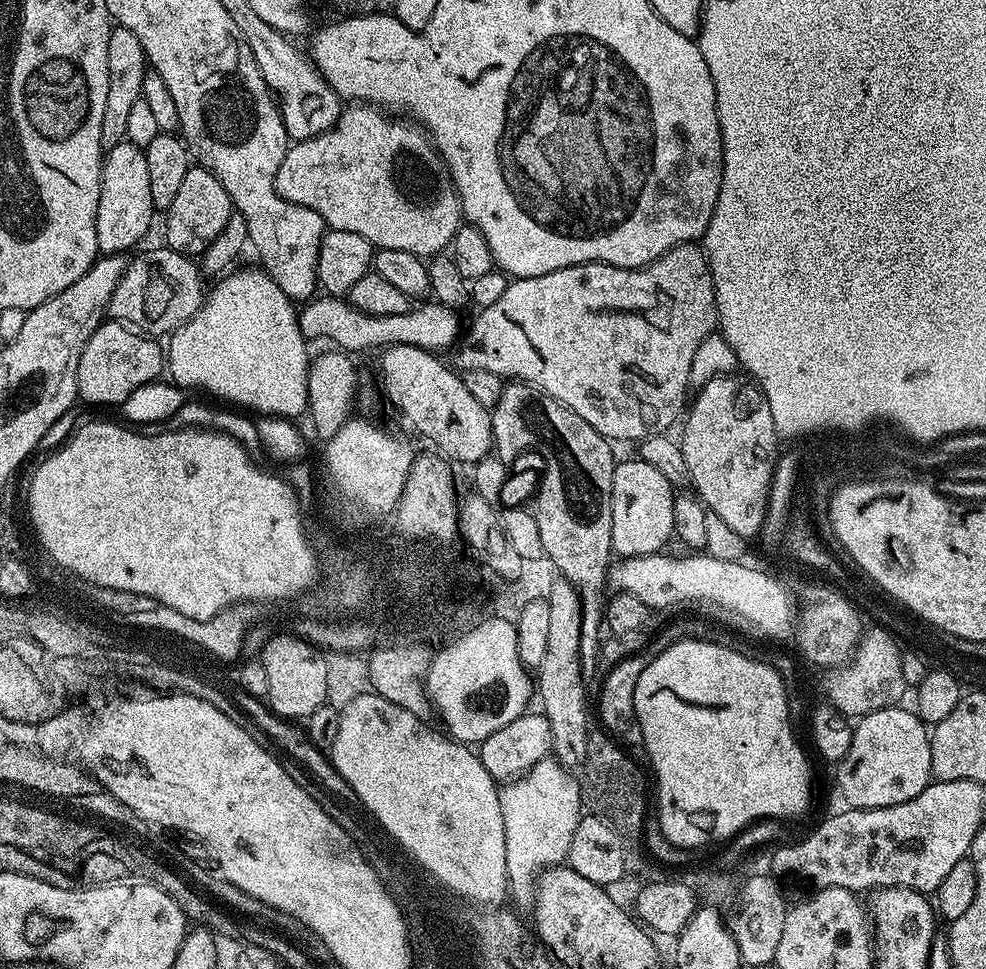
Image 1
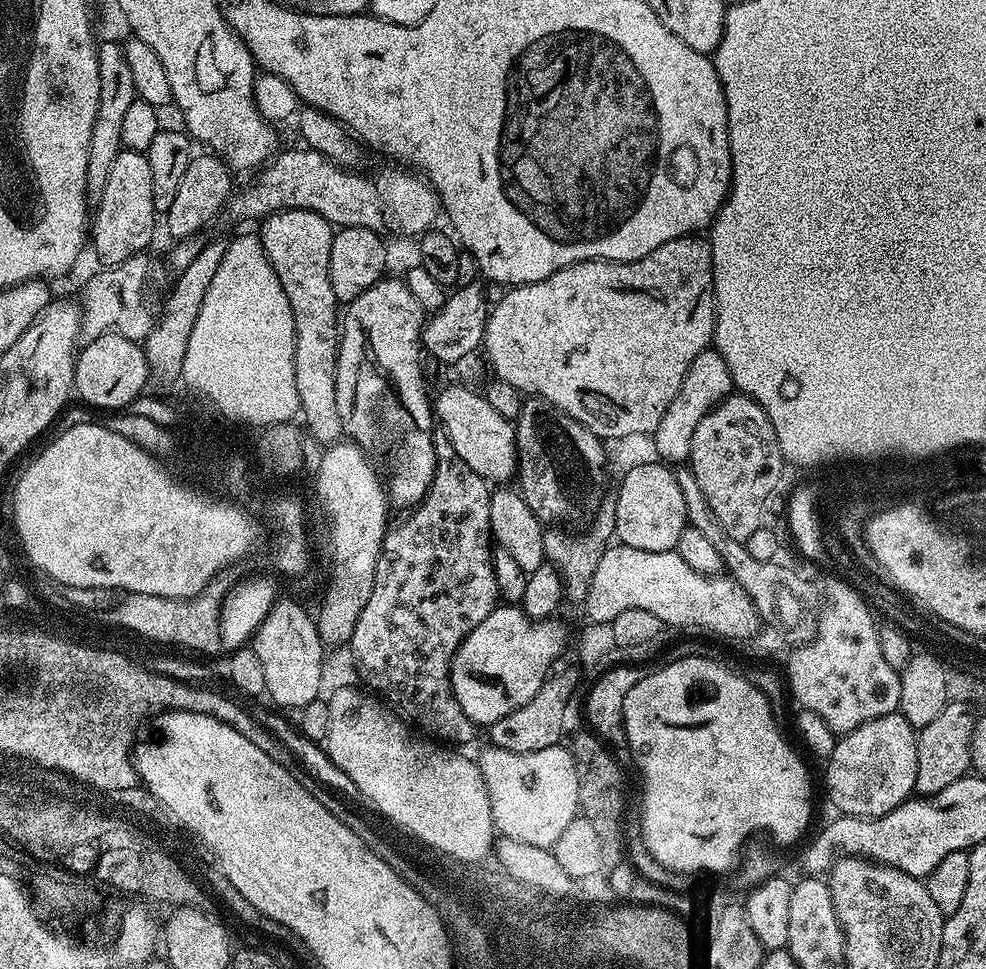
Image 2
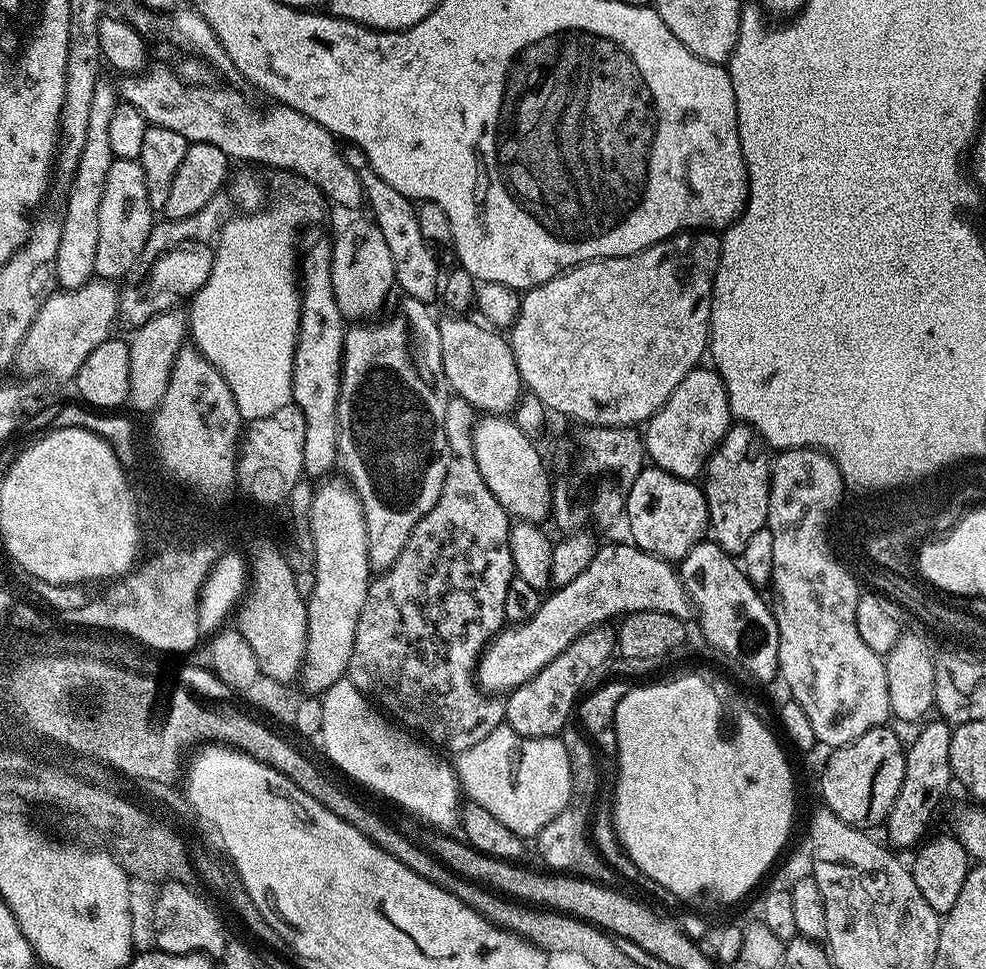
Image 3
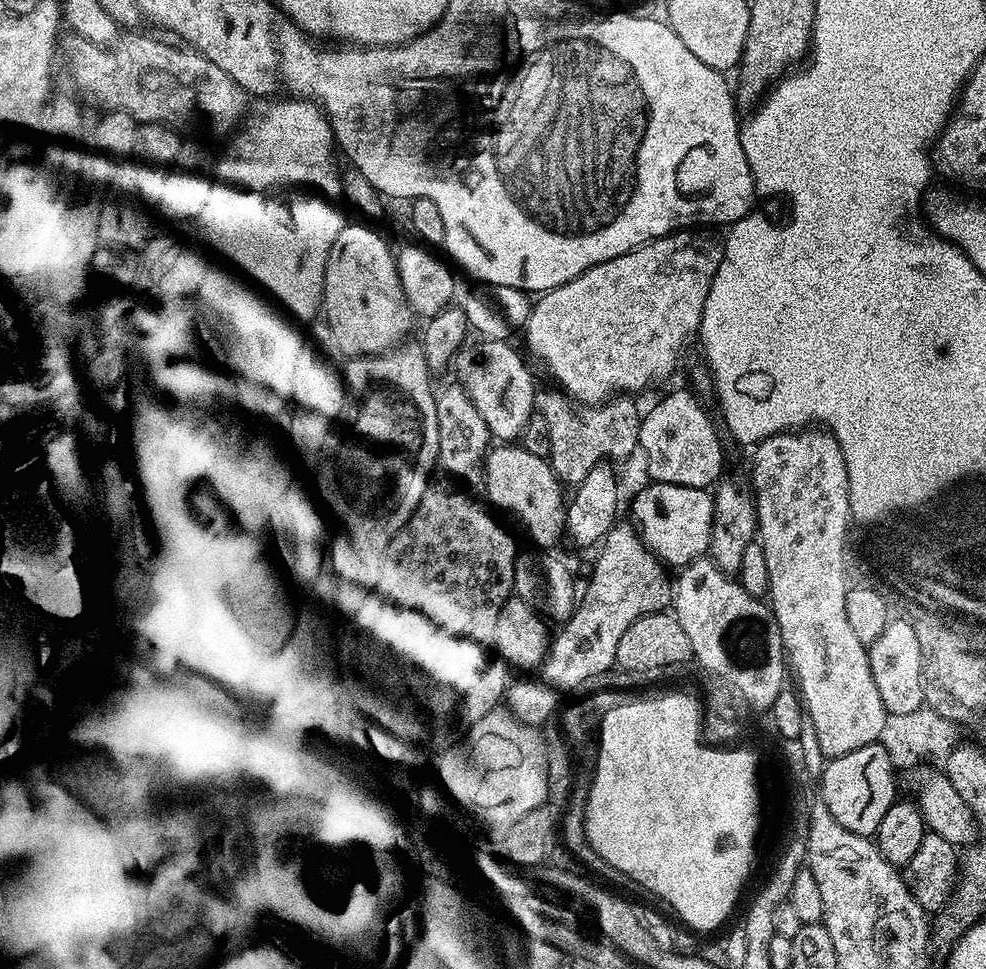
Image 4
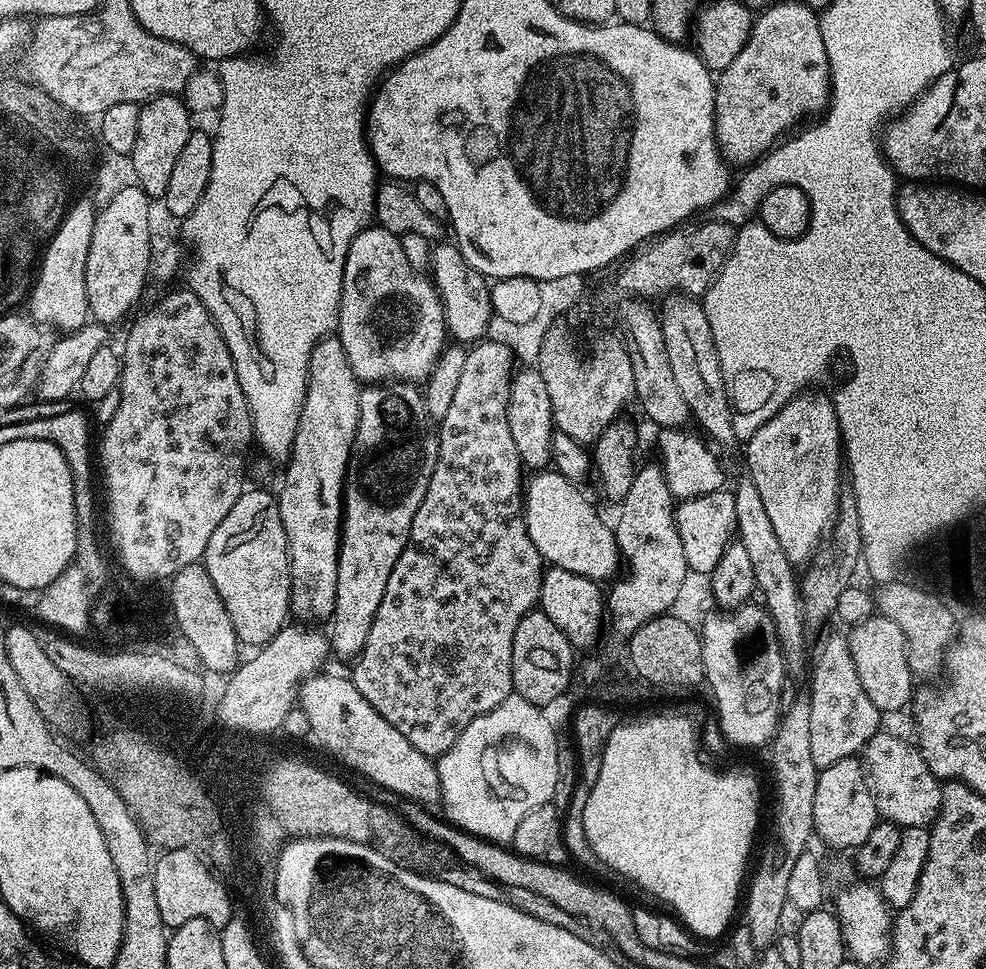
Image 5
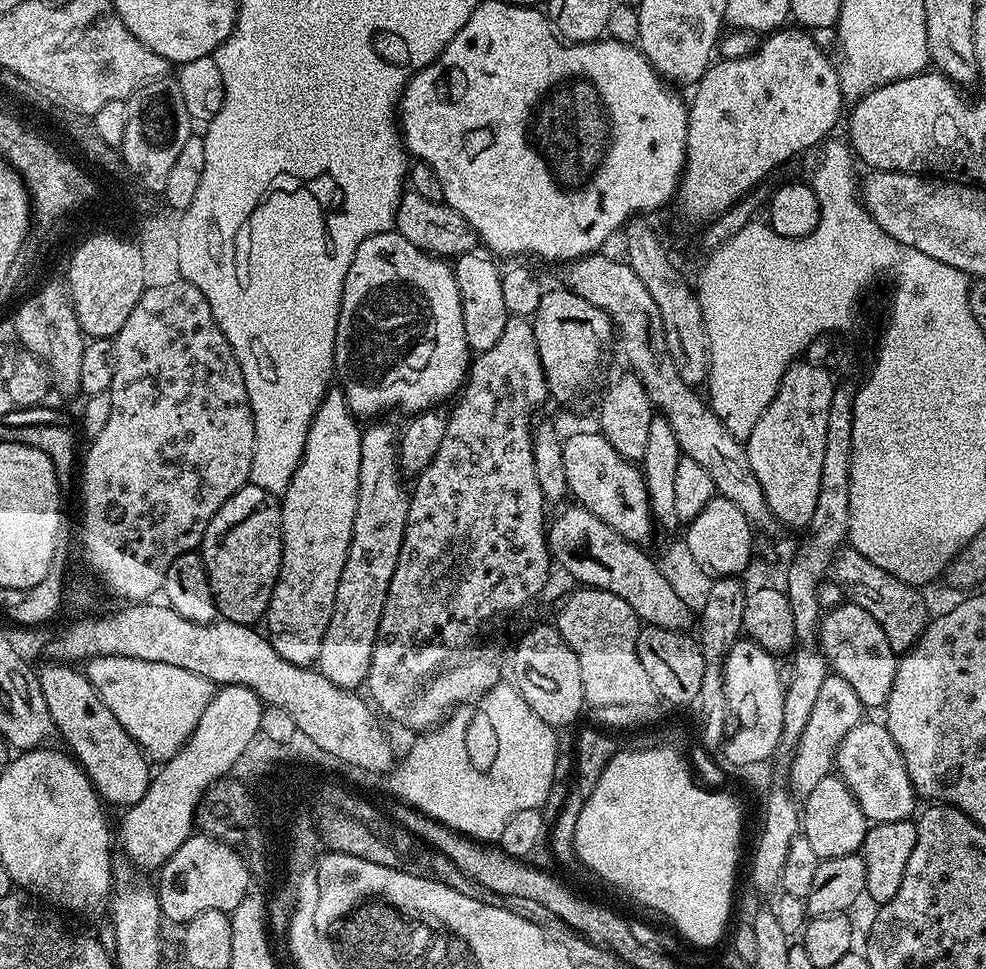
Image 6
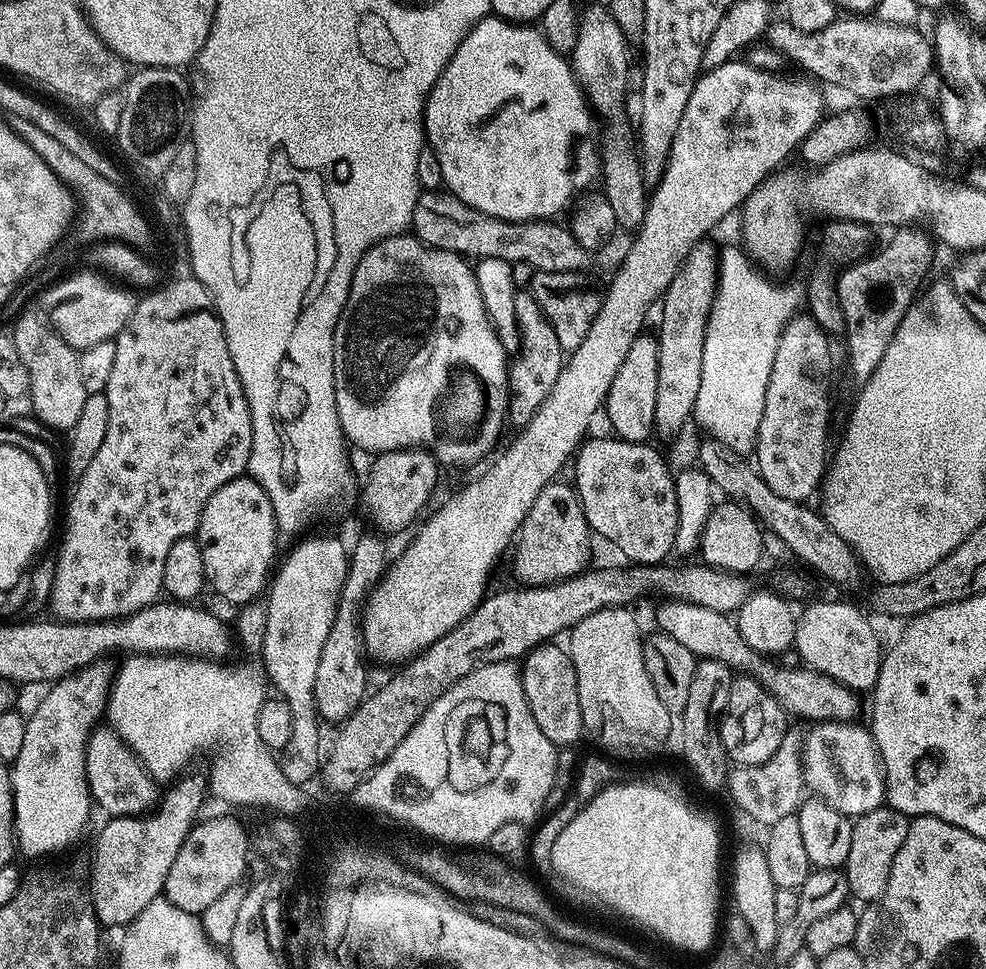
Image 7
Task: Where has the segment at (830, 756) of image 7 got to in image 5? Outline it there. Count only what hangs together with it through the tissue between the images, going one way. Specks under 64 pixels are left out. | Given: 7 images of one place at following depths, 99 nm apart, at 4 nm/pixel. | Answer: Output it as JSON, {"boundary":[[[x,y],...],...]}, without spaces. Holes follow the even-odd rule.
{"boundary":[[[881,730],[868,739],[862,749],[862,763],[866,769],[872,797],[877,813],[887,823],[901,829],[922,828],[931,825],[942,802],[942,782],[926,766],[919,747],[915,743],[903,740],[892,732]]]}

